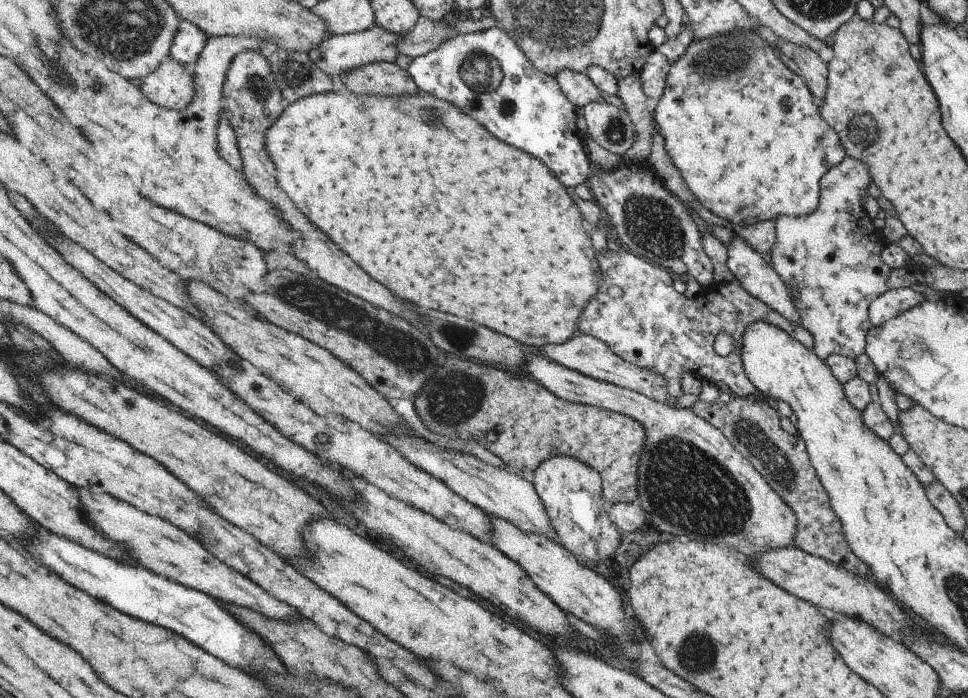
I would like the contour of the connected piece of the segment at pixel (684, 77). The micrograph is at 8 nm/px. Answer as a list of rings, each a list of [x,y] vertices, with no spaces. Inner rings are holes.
[[[738,29],[729,32],[727,36],[716,35],[707,39],[694,39],[686,48],[685,53],[671,63],[667,74],[666,86],[659,98],[654,114],[654,120],[659,134],[664,138],[665,149],[676,168],[681,172],[688,188],[698,198],[702,206],[726,218],[733,226],[753,225],[760,221],[776,220],[780,215],[802,216],[817,209],[820,196],[820,179],[829,168],[844,160],[845,148],[836,131],[824,120],[819,106],[812,101],[812,93],[800,75],[788,69],[782,60],[774,53],[773,43],[768,43],[757,29]]]

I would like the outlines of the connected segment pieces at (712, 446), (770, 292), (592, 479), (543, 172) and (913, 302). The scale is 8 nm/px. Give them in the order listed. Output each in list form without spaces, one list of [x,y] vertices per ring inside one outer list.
[[[528,353],[524,366],[534,381],[561,399],[619,412],[643,424],[647,438],[639,462],[638,498],[642,508],[652,516],[656,528],[668,534],[676,534],[678,538],[686,536],[682,538],[685,540],[694,539],[736,548],[752,558],[772,549],[792,546],[797,531],[794,511],[770,488],[766,479],[734,448],[722,431],[694,414],[692,409],[670,407],[642,393],[586,376],[538,353]]]
[[[734,232],[729,245],[727,246],[727,266],[734,274],[735,280],[741,284],[743,289],[762,302],[765,302],[770,308],[778,311],[782,316],[785,316],[789,321],[798,321],[796,309],[793,307],[791,293],[784,286],[784,281],[777,275],[777,272],[772,268],[770,263],[766,263],[762,255],[756,252],[740,235]]]
[[[556,455],[543,460],[529,477],[543,502],[560,545],[568,549],[583,565],[607,560],[620,544],[620,530],[610,520],[603,497],[600,473],[573,456]]]
[[[348,89],[318,93],[292,103],[270,128],[265,144],[276,164],[279,187],[292,196],[291,199],[304,208],[304,214],[312,216],[312,222],[318,228],[324,228],[324,232],[336,240],[336,244],[340,244],[340,248],[364,272],[402,301],[476,320],[527,346],[559,345],[578,333],[581,312],[595,298],[603,282],[603,274],[590,239],[590,226],[571,197],[571,190],[538,157],[496,138],[455,104],[422,91],[400,96],[361,95]]]
[[[900,287],[888,289],[870,303],[869,319],[872,327],[878,327],[887,320],[920,305],[924,300],[929,300],[925,294],[916,292],[912,288]]]

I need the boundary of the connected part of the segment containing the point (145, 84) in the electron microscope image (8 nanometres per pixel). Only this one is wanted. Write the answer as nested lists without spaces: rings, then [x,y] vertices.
[[[168,58],[160,63],[159,68],[137,83],[140,90],[153,102],[167,109],[183,111],[190,106],[196,96],[196,80],[194,74],[186,71],[184,64],[176,59]]]

